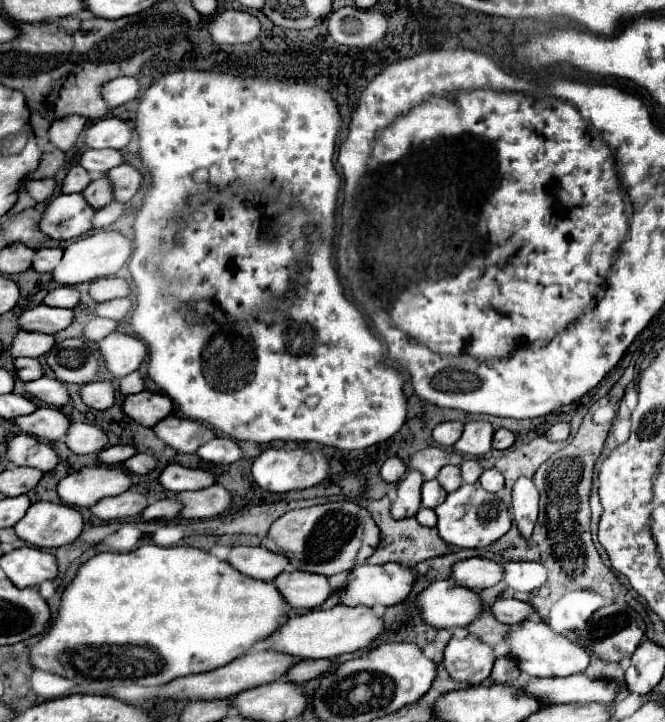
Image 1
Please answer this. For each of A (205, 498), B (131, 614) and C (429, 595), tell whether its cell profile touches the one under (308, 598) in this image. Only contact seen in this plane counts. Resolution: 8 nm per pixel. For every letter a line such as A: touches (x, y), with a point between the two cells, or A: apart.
A: apart
B: touches (279, 593)
C: apart

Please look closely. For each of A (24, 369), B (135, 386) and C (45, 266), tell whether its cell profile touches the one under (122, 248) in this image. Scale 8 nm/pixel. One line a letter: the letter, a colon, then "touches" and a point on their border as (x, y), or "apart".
A: apart
B: apart
C: touches (59, 261)

